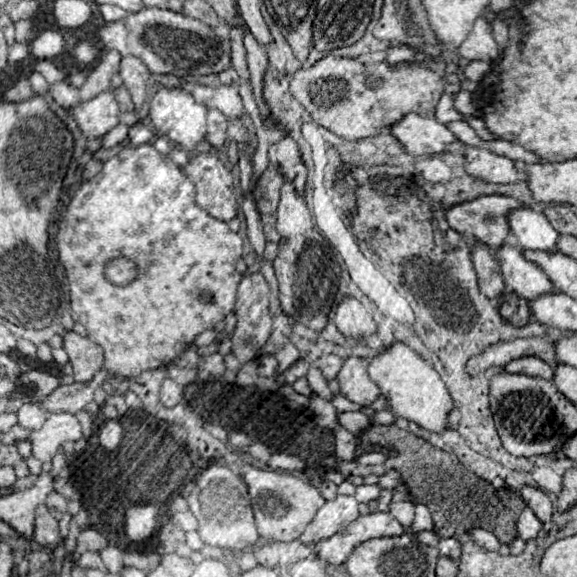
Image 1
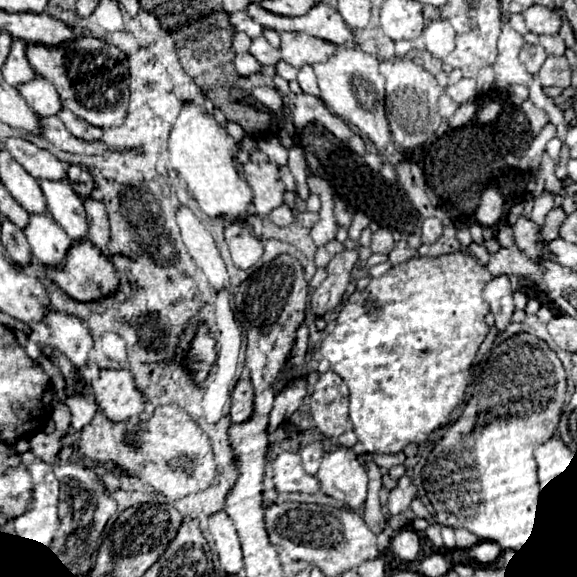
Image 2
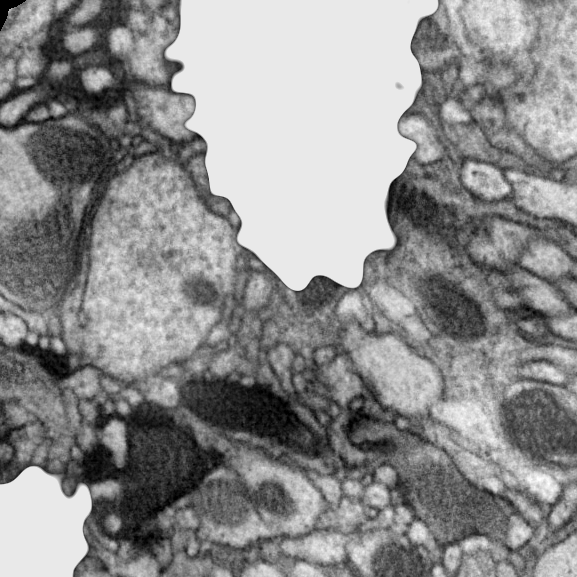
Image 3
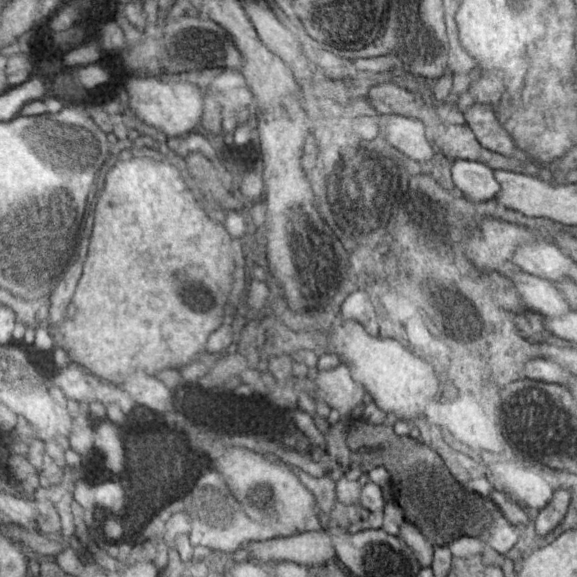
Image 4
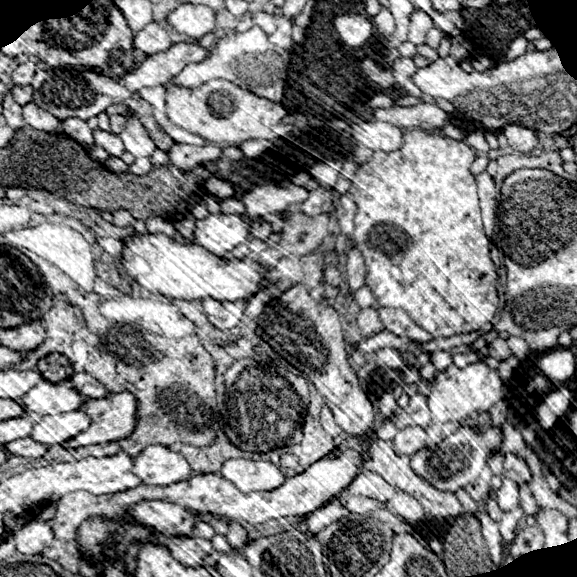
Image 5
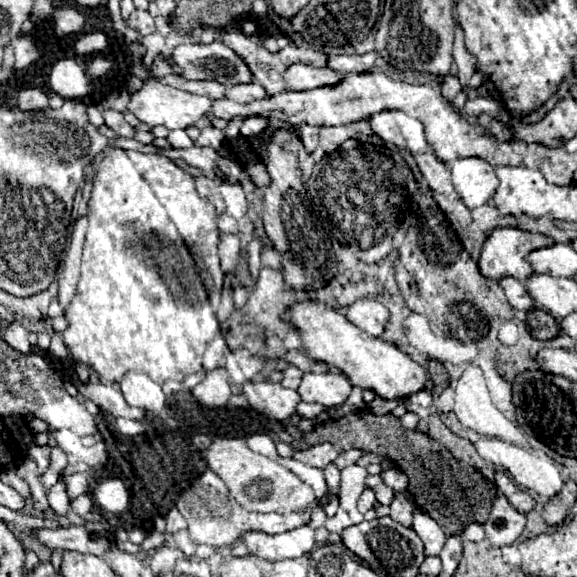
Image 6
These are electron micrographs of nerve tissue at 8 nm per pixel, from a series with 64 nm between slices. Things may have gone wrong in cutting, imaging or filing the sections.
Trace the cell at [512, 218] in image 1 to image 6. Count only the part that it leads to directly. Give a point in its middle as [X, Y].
[556, 260]

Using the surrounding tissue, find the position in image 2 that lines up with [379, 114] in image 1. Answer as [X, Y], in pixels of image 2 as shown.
[138, 426]

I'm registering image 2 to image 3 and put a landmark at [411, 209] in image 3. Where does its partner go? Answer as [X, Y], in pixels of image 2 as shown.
[156, 329]

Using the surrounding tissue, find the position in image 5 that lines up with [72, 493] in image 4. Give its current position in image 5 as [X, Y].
[394, 17]

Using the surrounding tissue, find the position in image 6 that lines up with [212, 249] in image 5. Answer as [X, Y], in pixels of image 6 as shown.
[345, 380]

